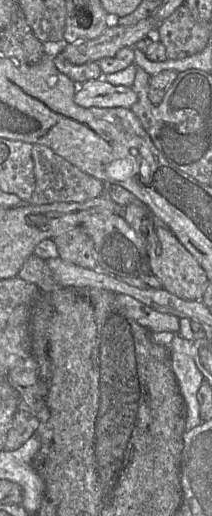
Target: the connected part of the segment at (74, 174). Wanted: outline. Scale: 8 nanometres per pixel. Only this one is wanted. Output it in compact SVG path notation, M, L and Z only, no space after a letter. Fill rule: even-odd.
M33 145L32 159L35 189L30 200L23 203L46 205L55 202L81 202L97 198L105 191L106 184L103 181L83 172L45 145Z

